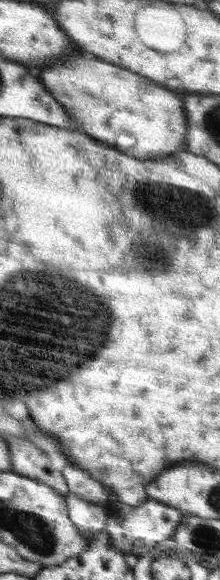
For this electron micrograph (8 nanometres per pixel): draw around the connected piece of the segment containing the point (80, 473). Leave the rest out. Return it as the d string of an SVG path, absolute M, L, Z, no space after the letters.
M70 464L65 466L62 473L67 481L69 493L97 504L111 502L108 491L100 481L90 476L90 472Z

